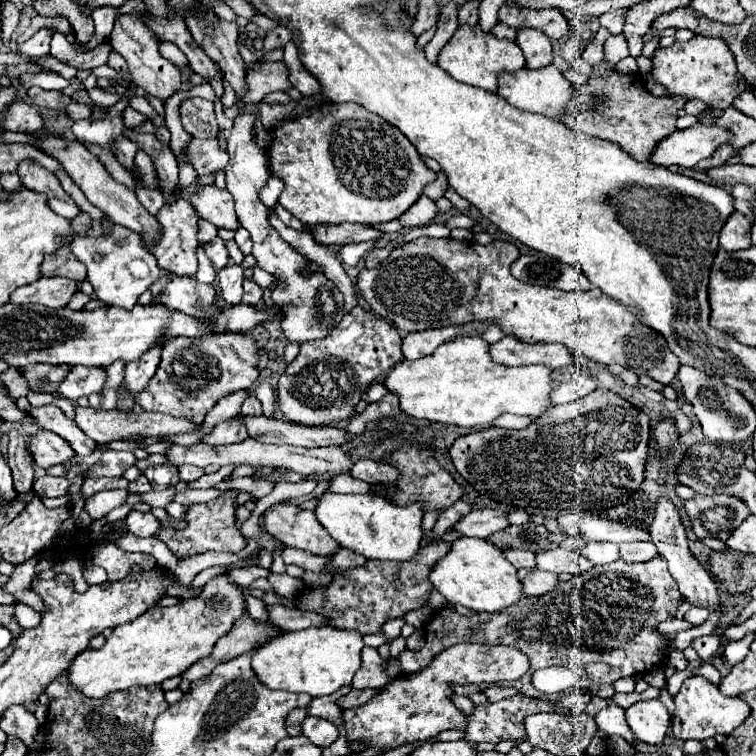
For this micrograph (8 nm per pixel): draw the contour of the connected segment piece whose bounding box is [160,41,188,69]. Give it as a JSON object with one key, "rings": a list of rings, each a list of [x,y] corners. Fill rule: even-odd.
{"rings":[[[162,41],[162,43],[160,43],[160,53],[162,53],[170,63],[174,63],[178,69],[186,69],[186,67],[188,67],[188,59],[186,59],[186,55],[184,55],[174,43],[170,43],[170,41]]]}

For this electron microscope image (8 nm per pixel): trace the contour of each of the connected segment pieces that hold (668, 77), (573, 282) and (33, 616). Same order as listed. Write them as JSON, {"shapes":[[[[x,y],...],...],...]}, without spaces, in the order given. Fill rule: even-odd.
{"shapes":[[[[696,35],[686,43],[674,43],[668,49],[658,49],[652,57],[654,79],[668,87],[672,95],[682,95],[688,99],[702,99],[714,109],[728,109],[732,101],[740,95],[740,75],[736,61],[728,43],[722,37]]],[[[544,253],[520,255],[512,263],[512,275],[530,285],[556,287],[564,291],[592,289],[592,283],[580,269],[574,269],[574,265],[568,265],[568,263],[560,263]]],[[[16,603],[16,621],[20,623],[22,629],[32,629],[32,627],[38,627],[40,625],[42,617],[32,607],[28,607],[24,603]]]]}

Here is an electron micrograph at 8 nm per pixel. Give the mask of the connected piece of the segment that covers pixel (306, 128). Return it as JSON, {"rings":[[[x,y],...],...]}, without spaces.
{"rings":[[[324,103],[320,109],[314,109],[304,117],[284,121],[274,129],[274,143],[266,153],[270,171],[284,181],[284,191],[278,197],[278,203],[306,225],[388,223],[410,209],[422,195],[424,185],[436,177],[436,173],[422,163],[416,147],[400,129],[358,103]]]}

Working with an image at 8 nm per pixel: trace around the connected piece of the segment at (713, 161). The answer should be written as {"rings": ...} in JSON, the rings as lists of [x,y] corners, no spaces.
{"rings":[[[720,145],[720,149],[716,149],[716,153],[704,161],[700,161],[700,165],[696,165],[698,169],[712,169],[712,167],[722,167],[730,157],[734,155],[734,147],[732,145]]]}

